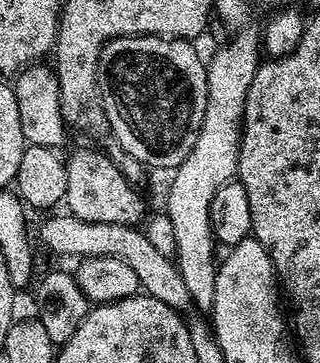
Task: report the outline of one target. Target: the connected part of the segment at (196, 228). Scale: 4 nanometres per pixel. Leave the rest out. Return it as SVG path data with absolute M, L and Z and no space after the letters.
M238 30L233 44L226 51L218 50L213 55L217 63L211 58L208 60L207 65L213 68L213 75L207 72L209 96L207 109L203 113L203 125L191 153L172 172L169 196L165 199L164 210L171 217L171 225L175 225L176 265L191 293L194 306L203 313L212 312L218 269L215 259L213 263L212 202L219 189L237 174L247 89L251 89L251 81L263 59L262 36L257 31L249 30Z

